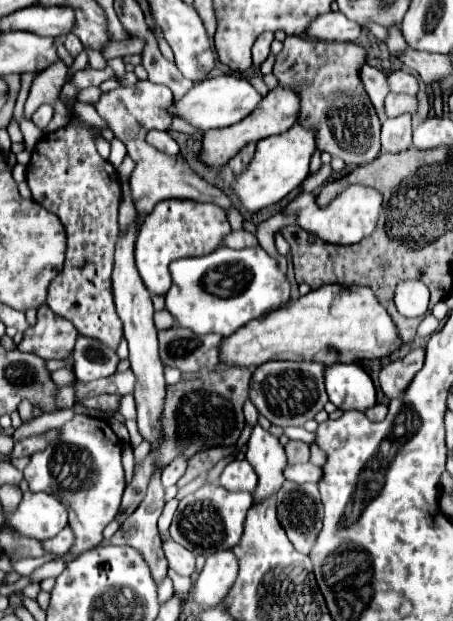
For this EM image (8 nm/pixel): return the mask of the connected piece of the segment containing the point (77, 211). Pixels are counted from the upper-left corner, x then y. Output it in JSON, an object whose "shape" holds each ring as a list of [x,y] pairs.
{"shape":[[[69,123],[39,139],[27,165],[27,183],[35,203],[55,213],[67,231],[67,259],[63,271],[49,285],[49,309],[69,319],[81,335],[117,349],[123,337],[123,325],[115,313],[111,293],[113,251],[119,233],[117,209],[121,201],[117,169],[97,153],[95,137],[87,127]]]}

